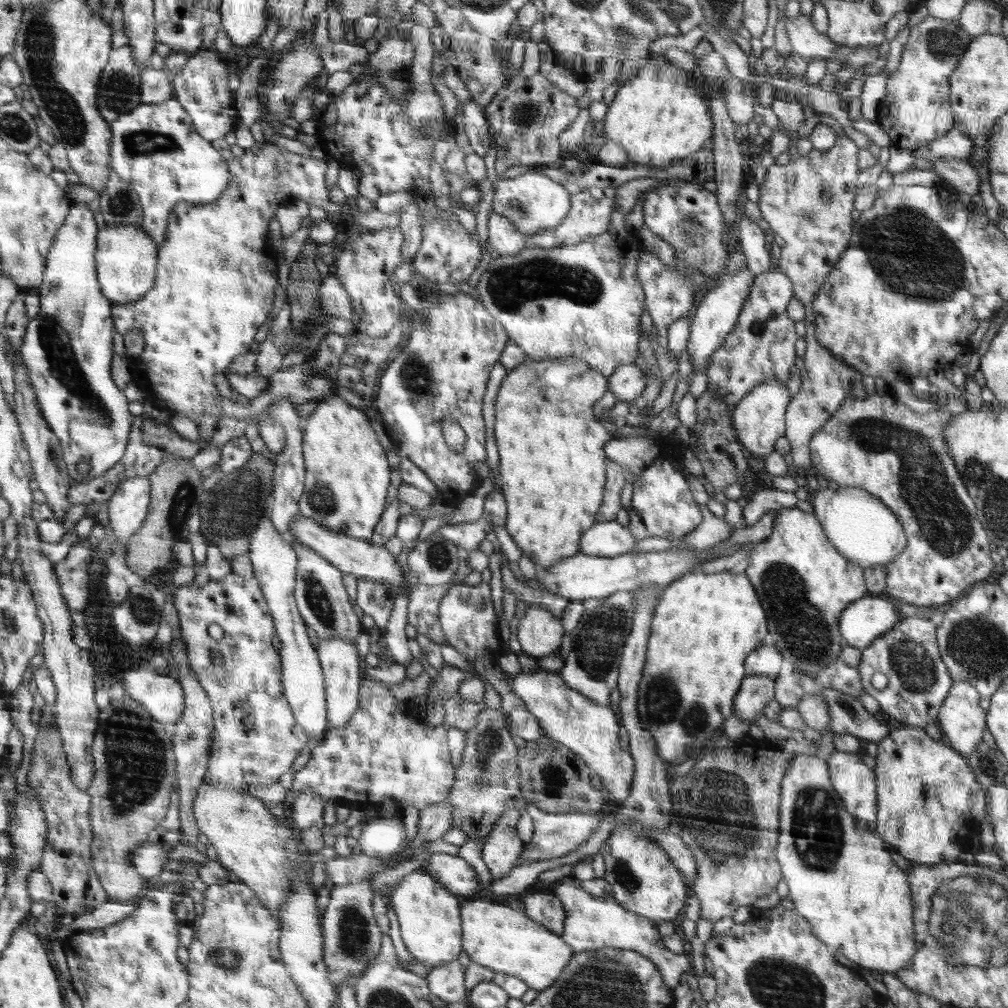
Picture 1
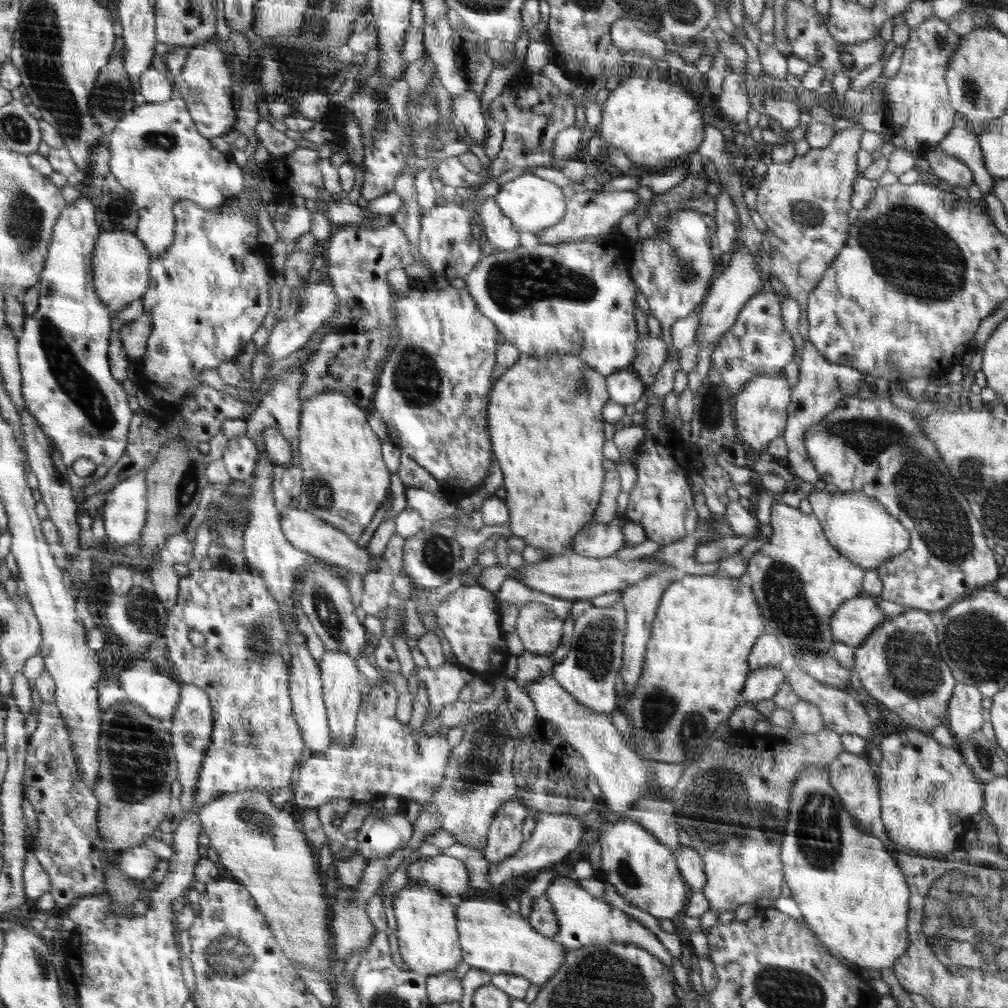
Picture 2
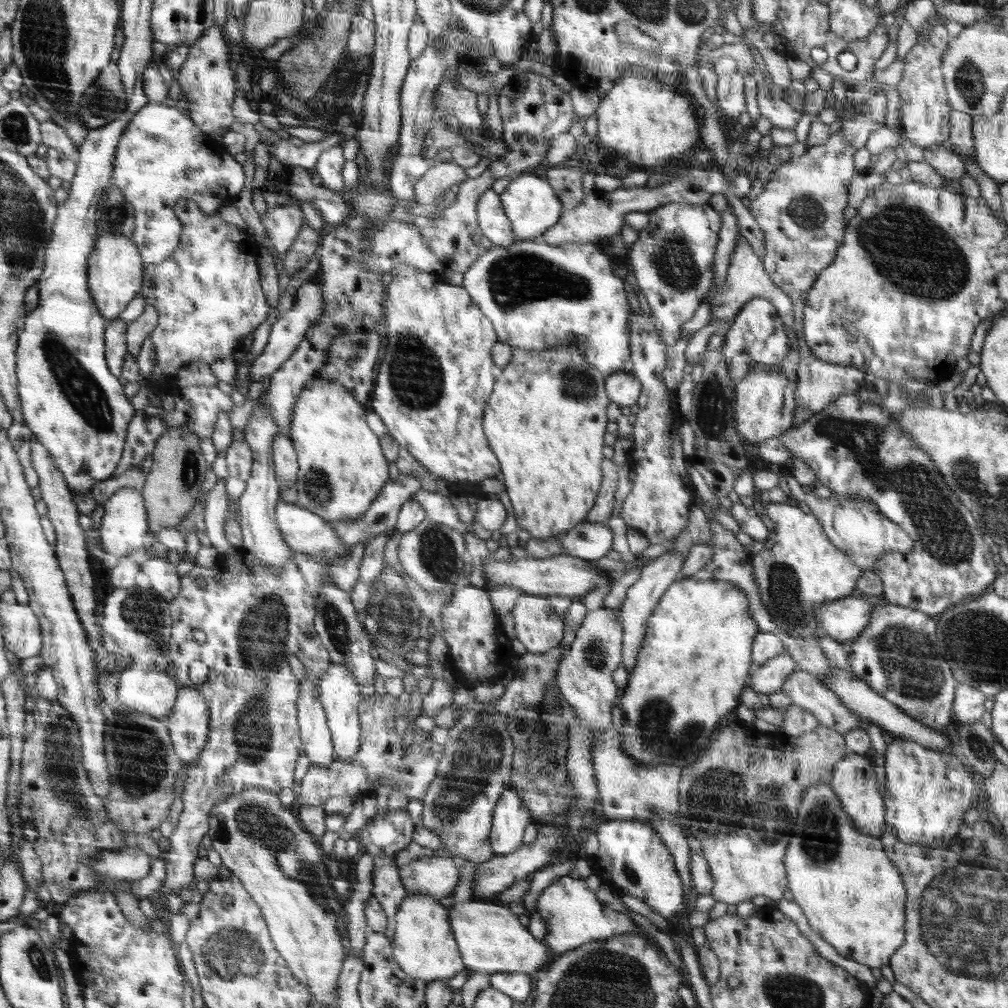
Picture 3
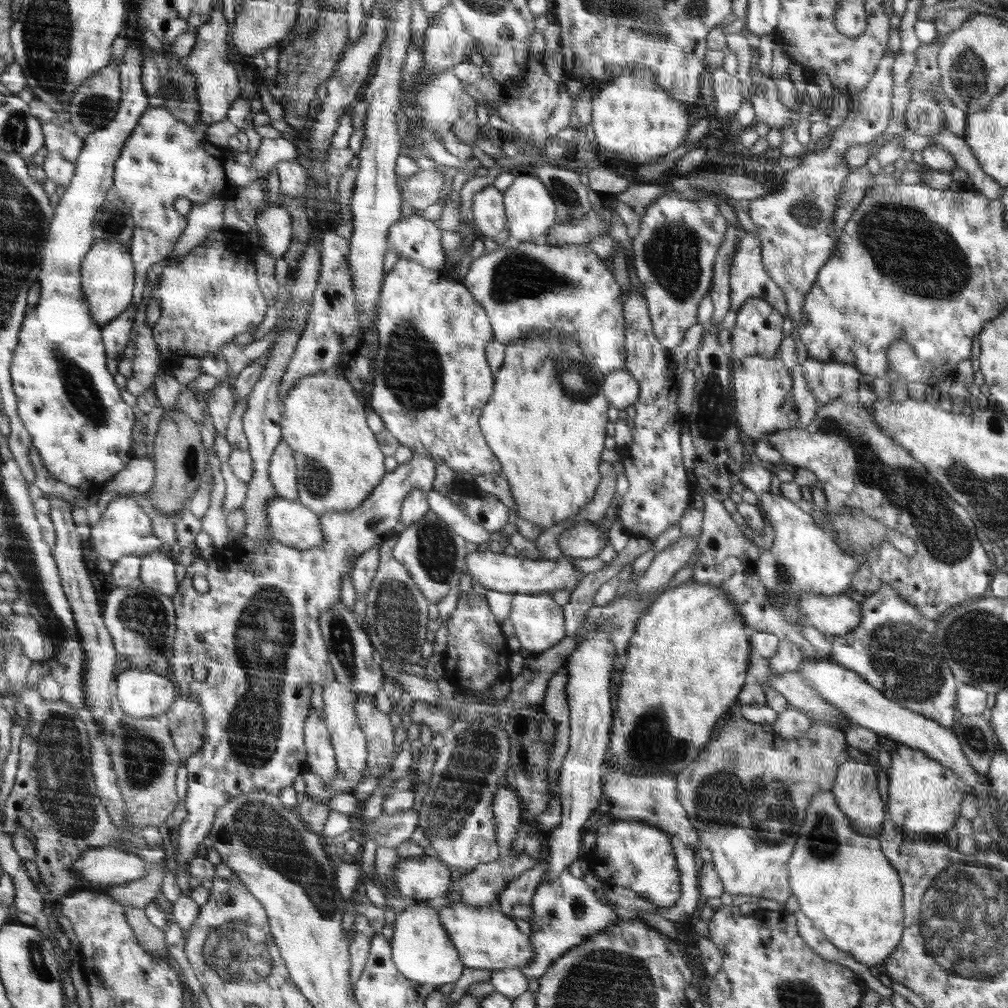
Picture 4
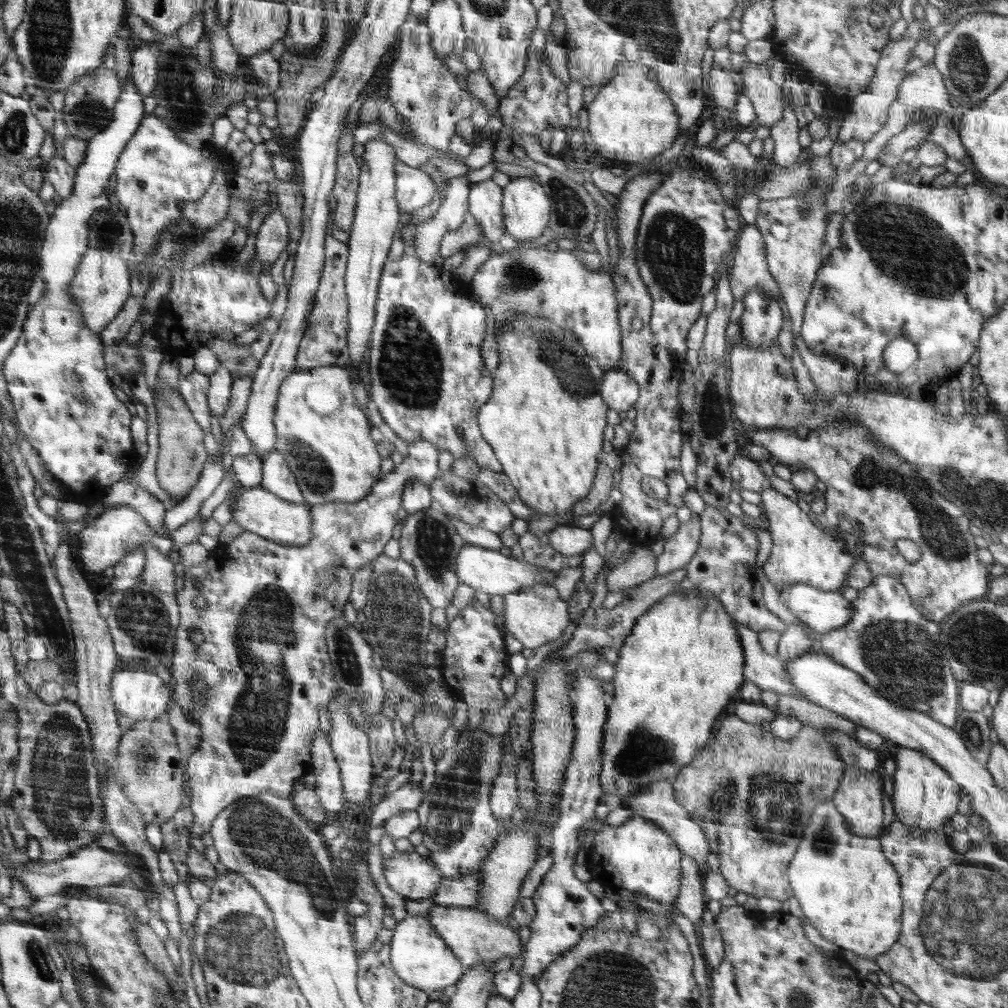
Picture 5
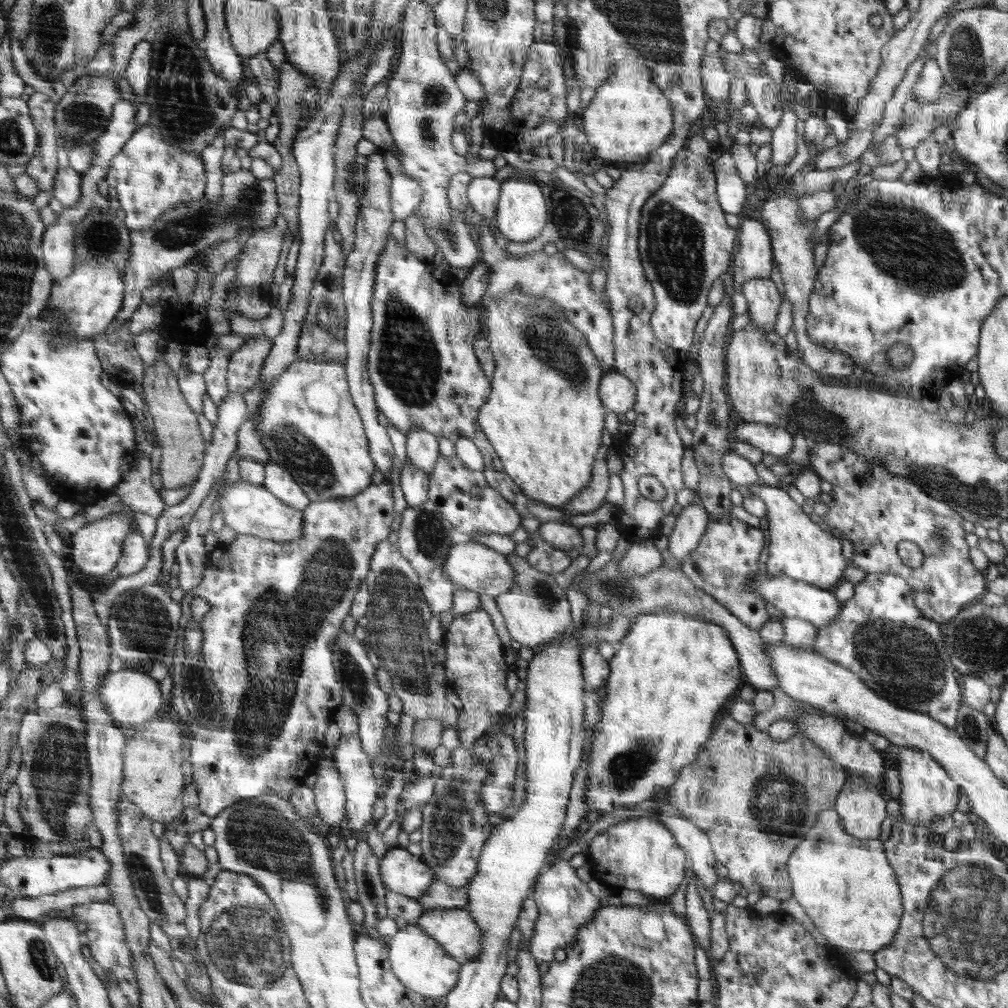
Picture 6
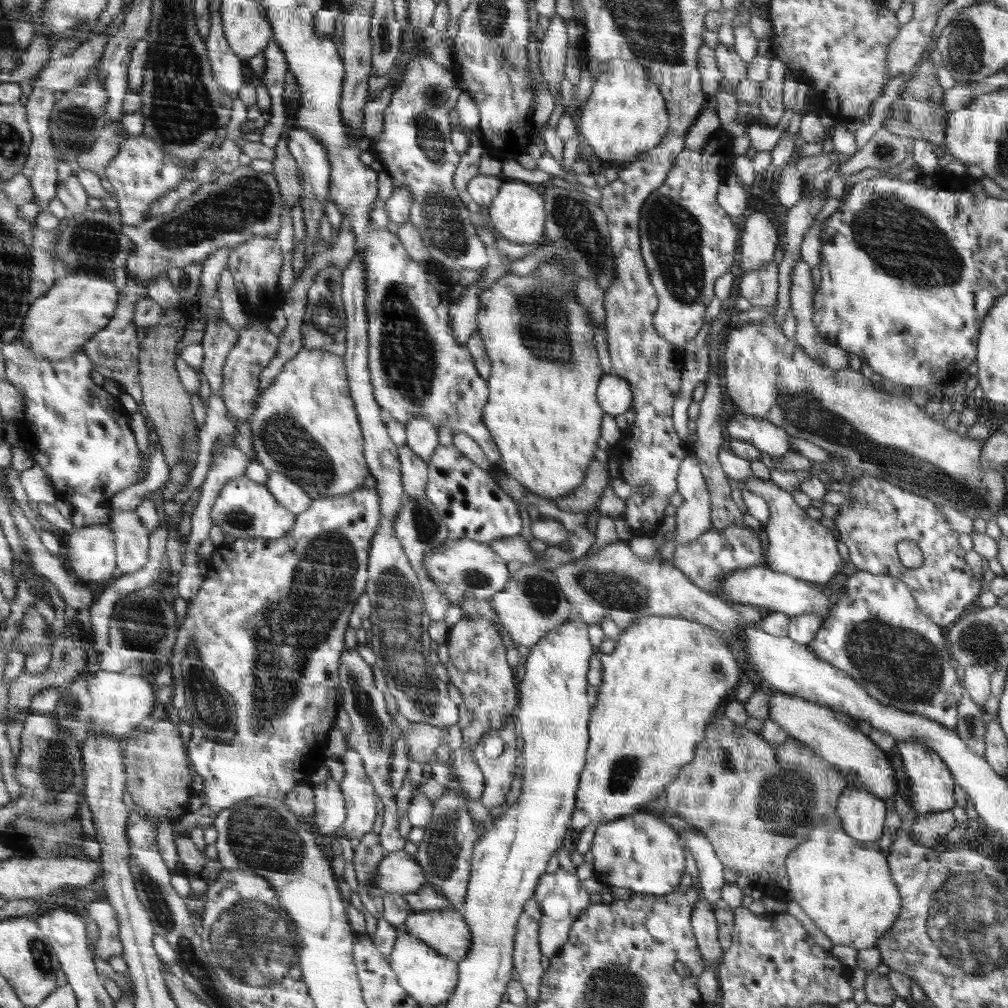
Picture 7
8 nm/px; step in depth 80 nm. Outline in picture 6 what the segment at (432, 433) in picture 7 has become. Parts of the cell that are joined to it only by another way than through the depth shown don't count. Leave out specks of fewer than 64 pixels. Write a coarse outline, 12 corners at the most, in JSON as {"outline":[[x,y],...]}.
{"outline":[[424,429],[408,432],[406,459],[428,478],[439,454],[439,440]]}

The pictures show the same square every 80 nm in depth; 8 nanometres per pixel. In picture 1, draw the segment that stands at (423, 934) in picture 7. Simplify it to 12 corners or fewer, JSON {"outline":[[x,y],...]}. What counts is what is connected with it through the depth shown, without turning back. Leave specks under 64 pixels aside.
{"outline":[[502,902],[462,904],[472,963],[529,988],[556,982],[573,948]]}

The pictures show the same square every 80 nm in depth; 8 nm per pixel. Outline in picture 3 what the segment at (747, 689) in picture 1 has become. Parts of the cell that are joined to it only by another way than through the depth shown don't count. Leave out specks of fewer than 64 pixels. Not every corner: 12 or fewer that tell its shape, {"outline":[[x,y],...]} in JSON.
{"outline":[[785,651],[756,668],[748,686],[769,696],[781,691],[796,661]]}

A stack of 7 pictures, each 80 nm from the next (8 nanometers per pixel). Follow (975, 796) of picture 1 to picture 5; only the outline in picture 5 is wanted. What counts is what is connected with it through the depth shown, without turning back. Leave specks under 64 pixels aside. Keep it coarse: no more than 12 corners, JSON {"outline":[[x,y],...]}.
{"outline":[[917,749],[897,750],[896,821],[937,830],[958,812],[960,785]]}

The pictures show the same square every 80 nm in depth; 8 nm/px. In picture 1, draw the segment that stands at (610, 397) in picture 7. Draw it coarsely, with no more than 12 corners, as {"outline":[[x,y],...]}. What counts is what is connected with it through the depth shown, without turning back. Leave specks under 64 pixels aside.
{"outline":[[625,364],[610,375],[618,401],[636,400],[648,384],[640,365]]}

